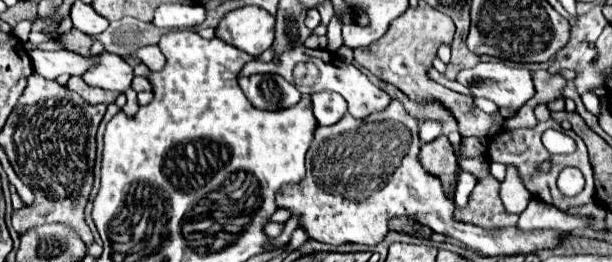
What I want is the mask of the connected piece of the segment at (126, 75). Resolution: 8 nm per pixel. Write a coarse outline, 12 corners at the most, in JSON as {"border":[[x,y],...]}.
{"border":[[103,51],[83,75],[91,87],[123,93],[133,67]]}

